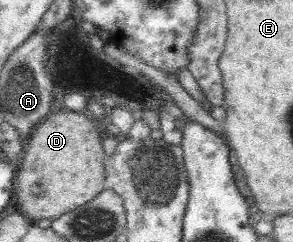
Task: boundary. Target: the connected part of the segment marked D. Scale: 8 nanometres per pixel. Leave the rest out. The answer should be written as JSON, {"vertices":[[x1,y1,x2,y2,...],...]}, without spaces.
{"vertices":[[70,109,48,114,30,132,25,142,21,163,18,165,20,171,16,177,18,184,16,197,22,207,21,212,36,224,39,220,56,219,89,203,105,189,107,174,104,161,104,147,100,139,100,128,96,122]]}

